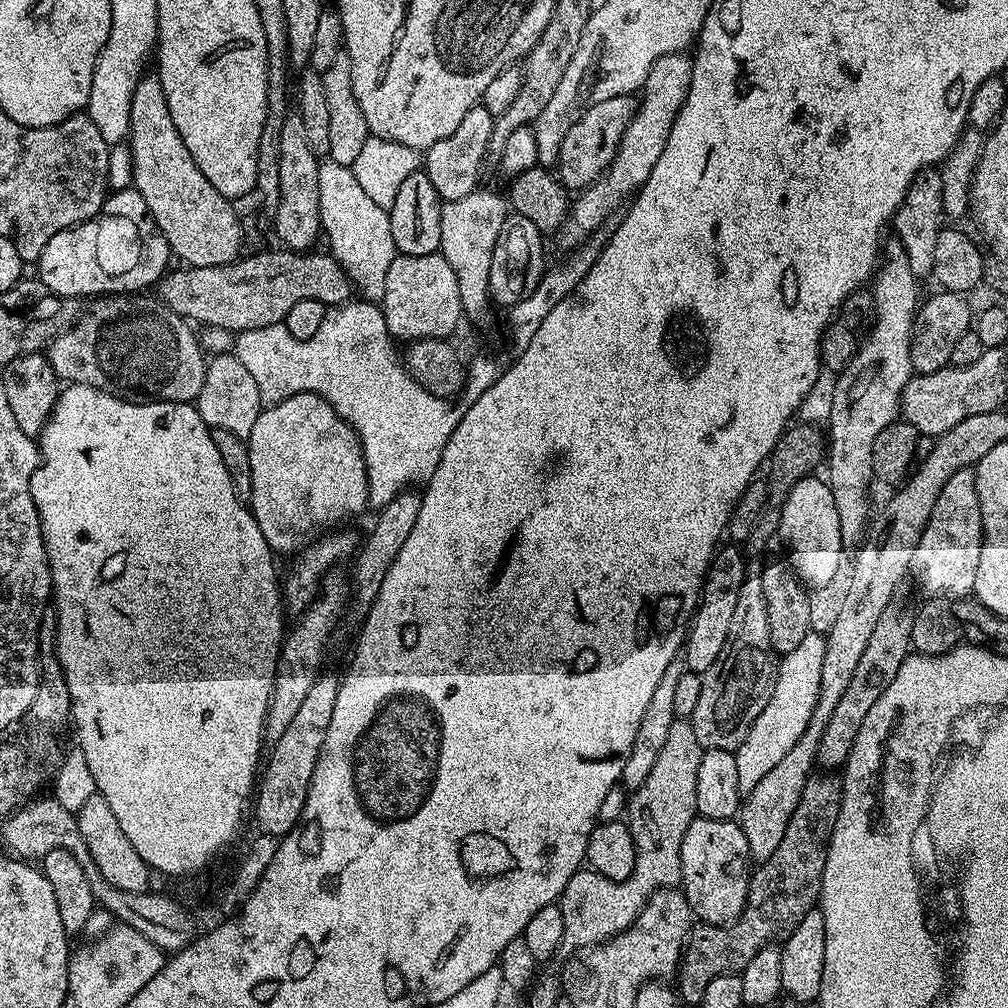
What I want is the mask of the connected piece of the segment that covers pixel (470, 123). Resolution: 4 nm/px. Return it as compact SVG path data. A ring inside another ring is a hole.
M477 106L466 113L462 118L458 130L450 134L450 138L442 138L442 142L434 142L422 156L422 170L434 182L434 190L439 194L441 201L466 198L466 194L477 191L480 180L480 171L484 168L484 160L488 156L490 134L492 133L493 116L490 110Z

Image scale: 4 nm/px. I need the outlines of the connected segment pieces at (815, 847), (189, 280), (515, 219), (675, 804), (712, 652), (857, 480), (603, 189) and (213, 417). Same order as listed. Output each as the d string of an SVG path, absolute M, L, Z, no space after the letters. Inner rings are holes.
M824 774L824 777L813 779L802 790L802 798L798 806L794 806L794 814L790 822L786 822L786 834L782 834L782 842L778 842L778 850L770 854L759 865L760 868L751 873L748 882L748 897L744 913L733 924L702 924L697 923L688 933L684 946L684 953L680 956L680 966L674 977L674 988L679 999L692 1006L698 1006L702 1002L702 994L706 994L706 986L714 982L722 974L737 974L743 972L746 966L750 966L750 958L758 954L758 950L769 946L779 945L797 929L799 922L810 910L817 907L822 886L822 874L826 870L826 858L828 857L828 844L832 840L832 831L838 818L838 810L842 802L842 780L836 774Z
M265 250L222 266L184 266L181 272L169 271L155 285L155 295L185 320L197 320L200 326L222 327L233 334L283 324L291 308L297 302L306 302L306 298L335 306L353 295L352 281L332 255L323 256L319 250L281 251Z
M517 214L505 218L498 242L494 242L494 254L488 267L488 294L493 305L501 304L504 310L513 308L532 293L534 286L538 286L540 277L546 271L544 242L545 237L529 218Z
M677 718L674 726L670 726L666 743L662 745L662 751L659 752L650 775L646 777L646 782L642 782L642 786L638 786L638 790L631 793L626 804L626 823L636 847L636 861L630 878L620 884L599 878L593 879L593 884L579 884L579 879L574 878L568 883L566 890L562 890L558 903L562 910L562 949L565 953L579 953L611 940L635 922L637 914L644 909L644 904L652 895L661 888L675 888L680 884L682 838L686 838L690 822L698 816L698 762L702 762L703 753L704 749L694 735L691 723L687 719Z
M721 547L712 557L704 573L704 586L696 610L692 614L688 635L682 649L682 659L687 671L703 674L718 662L718 654L722 654L722 646L726 646L726 634L730 634L730 621L738 602L738 590L742 590L742 582L746 575L744 560L746 556L739 547Z
M889 239L883 245L882 263L871 285L870 303L874 319L870 331L863 337L851 362L836 376L830 418L826 421L826 481L838 510L841 542L848 550L855 549L864 539L870 523L868 491L874 485L874 438L878 438L886 426L897 423L901 415L900 396L914 375L910 362L910 338L916 310L922 303L920 284L921 281L911 272L910 261L900 241Z
M684 52L666 54L658 58L654 66L650 66L650 74L646 74L646 82L638 96L636 113L630 126L626 126L626 134L622 134L616 157L608 163L607 170L598 179L577 195L580 196L577 200L575 197L571 201L567 219L558 231L562 247L567 250L581 247L591 232L599 230L600 223L615 210L616 204L623 205L643 186L646 178L650 178L650 170L654 170L654 162L658 162L666 146L666 138L670 138L674 118L678 118L678 110L682 110L686 102L691 81L692 56Z
M235 354L213 355L204 369L202 390L196 395L195 408L208 423L209 428L230 430L239 440L247 441L250 430L254 430L254 422L258 422L258 414L262 410L258 382L250 375L250 370L238 362Z

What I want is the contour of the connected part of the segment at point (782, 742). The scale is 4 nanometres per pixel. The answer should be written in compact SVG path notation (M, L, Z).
M813 630L798 642L794 650L783 653L779 657L776 669L774 690L770 694L770 702L766 702L766 710L754 718L750 726L750 734L734 749L738 762L738 786L741 793L754 790L758 782L768 771L774 770L778 762L782 762L782 754L790 750L793 740L802 738L802 730L812 717L816 705L816 696L820 692L820 667L824 658L825 637Z

